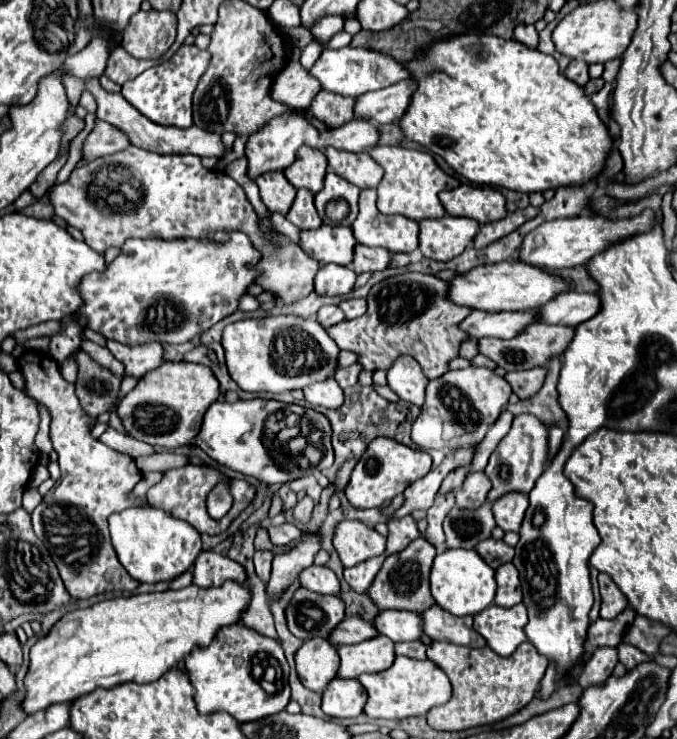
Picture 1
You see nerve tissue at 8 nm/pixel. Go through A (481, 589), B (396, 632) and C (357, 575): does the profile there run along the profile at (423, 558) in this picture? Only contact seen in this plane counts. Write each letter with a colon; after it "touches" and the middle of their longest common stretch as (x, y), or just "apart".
A: touches (429, 580)
B: touches (402, 609)
C: touches (376, 574)

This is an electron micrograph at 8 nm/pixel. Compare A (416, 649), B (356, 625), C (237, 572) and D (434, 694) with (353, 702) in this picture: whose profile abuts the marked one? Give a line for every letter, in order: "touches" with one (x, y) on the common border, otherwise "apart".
A: apart
B: apart
C: apart
D: touches (366, 694)

